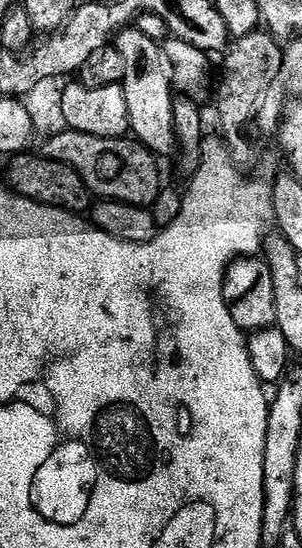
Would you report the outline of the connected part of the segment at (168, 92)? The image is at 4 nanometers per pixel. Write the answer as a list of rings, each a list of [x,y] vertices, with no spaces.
[[[137,29],[119,31],[116,46],[128,61],[125,97],[128,100],[128,117],[133,138],[155,156],[170,155],[179,150],[180,140],[174,124],[176,88],[174,70],[165,46],[152,37],[144,37]]]

